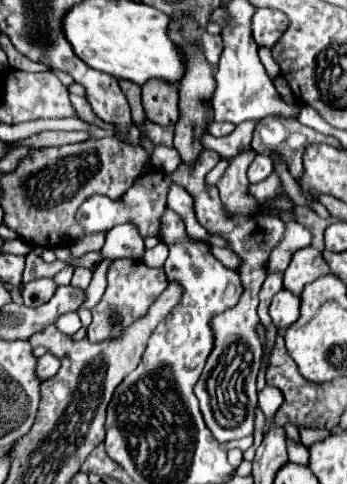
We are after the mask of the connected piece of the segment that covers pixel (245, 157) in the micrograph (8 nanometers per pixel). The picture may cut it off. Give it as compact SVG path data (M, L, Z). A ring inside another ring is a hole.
M247 149L241 151L239 155L235 155L233 159L229 159L229 167L225 169L223 177L217 183L217 189L221 193L221 201L225 203L225 207L233 213L255 213L255 199L247 199L247 195L243 195L243 191L247 191L247 167L251 165L251 161L255 159L255 151Z

